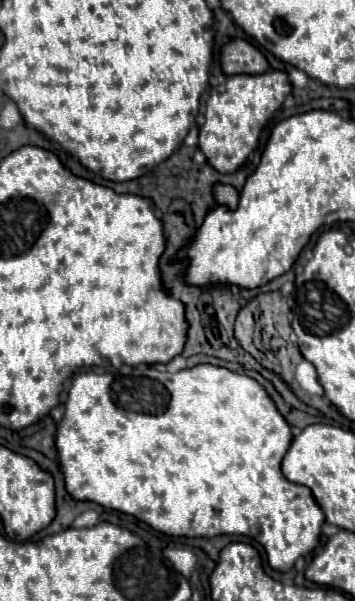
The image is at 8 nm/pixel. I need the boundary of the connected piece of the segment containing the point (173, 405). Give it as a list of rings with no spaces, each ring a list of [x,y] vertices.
[[[147,365],[125,369],[125,373],[95,373],[95,371],[77,373],[71,379],[71,387],[65,403],[65,415],[57,425],[57,435],[55,435],[55,447],[57,447],[61,471],[65,475],[65,487],[73,499],[93,501],[101,507],[129,513],[141,519],[143,523],[147,523],[149,527],[153,527],[155,531],[173,537],[215,537],[215,535],[251,537],[259,545],[263,545],[267,553],[267,563],[275,571],[289,571],[299,557],[313,551],[317,547],[321,525],[325,521],[323,511],[315,503],[311,491],[303,485],[295,485],[287,481],[281,473],[281,459],[287,453],[289,443],[291,443],[291,427],[279,415],[275,403],[269,399],[265,389],[247,375],[237,375],[229,369],[213,367],[213,365],[195,365],[193,369],[183,369],[177,373],[169,373],[169,371],[161,373]]]

